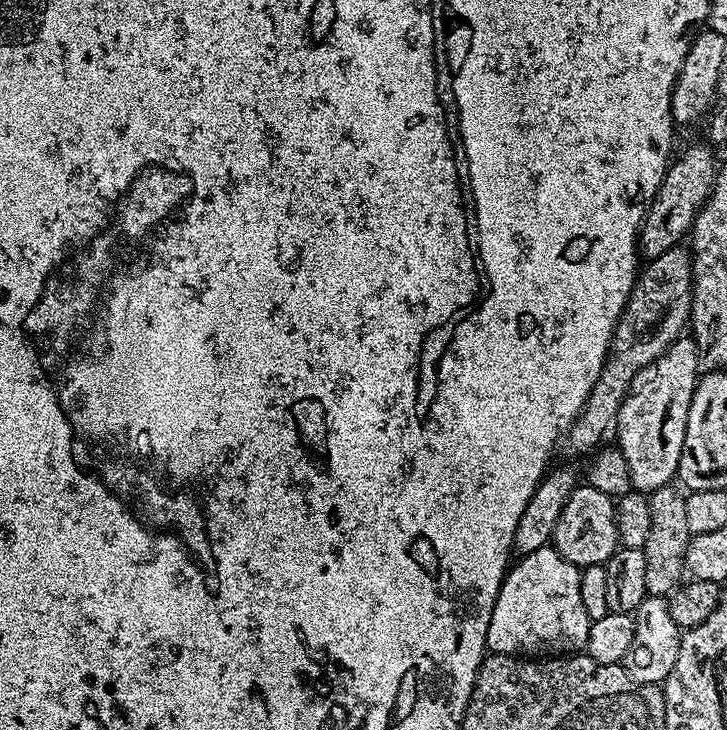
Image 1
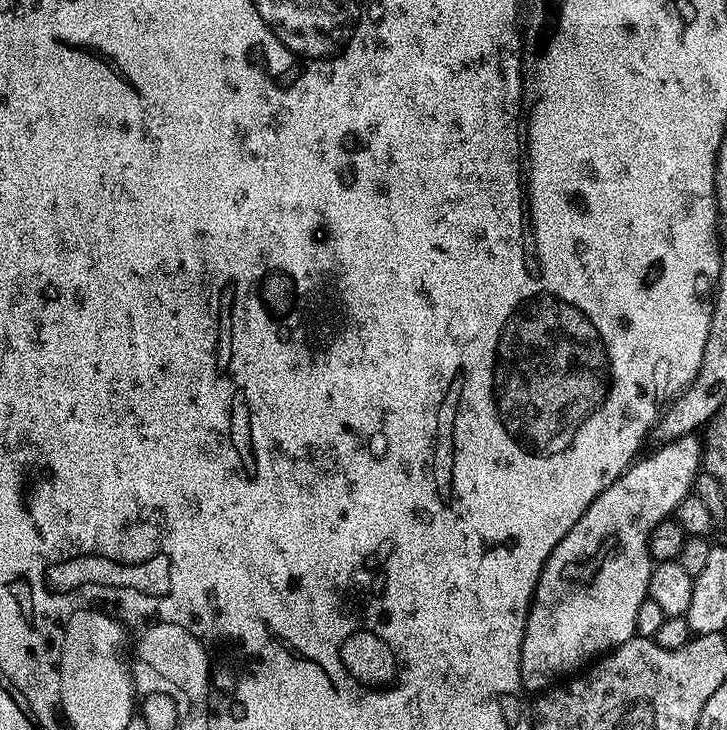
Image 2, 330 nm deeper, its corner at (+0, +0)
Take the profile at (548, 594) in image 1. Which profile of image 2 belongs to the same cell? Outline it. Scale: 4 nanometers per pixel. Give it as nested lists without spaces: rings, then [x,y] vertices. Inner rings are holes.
[[[699,435],[683,436],[661,443],[659,447],[653,456],[646,460],[637,459],[615,482],[606,486],[606,490],[586,506],[586,514],[570,526],[570,534],[554,546],[550,558],[546,558],[546,566],[542,566],[542,574],[532,595],[520,651],[520,682],[529,693],[539,694],[553,687],[557,678],[587,669],[597,658],[607,656],[637,635],[638,614],[648,599],[648,587],[652,581],[652,531],[688,499],[696,477],[702,472],[702,440]]]

